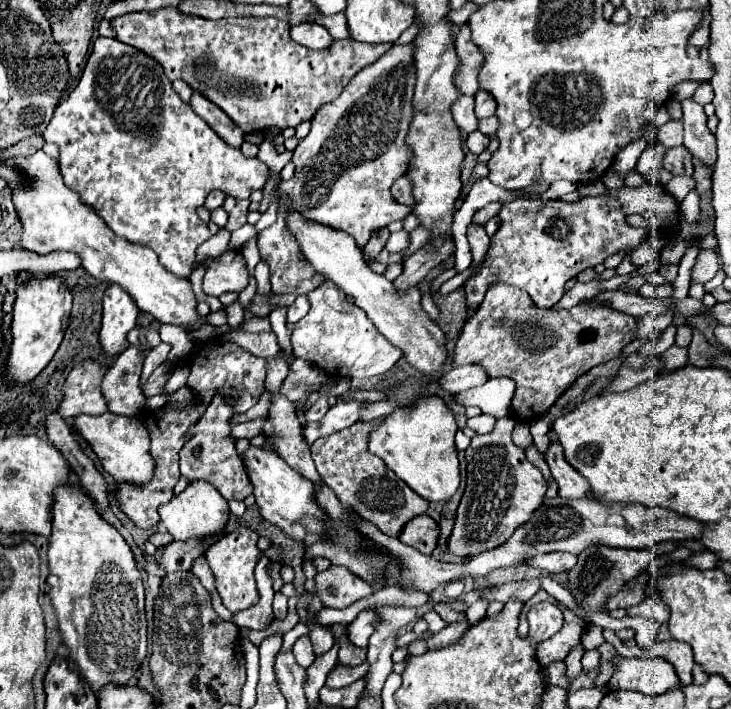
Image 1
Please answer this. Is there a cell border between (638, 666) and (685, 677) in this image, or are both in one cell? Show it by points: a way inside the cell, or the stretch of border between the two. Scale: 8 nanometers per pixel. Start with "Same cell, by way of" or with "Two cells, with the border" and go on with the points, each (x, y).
Two cells, with the border (650, 657), (659, 657), (662, 659), (666, 659), (668, 663), (671, 663), (674, 666), (678, 679), (680, 680), (680, 684)

